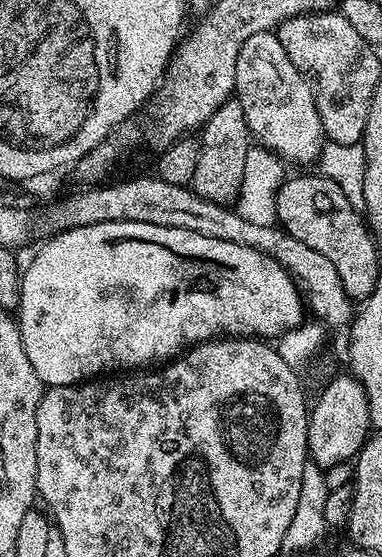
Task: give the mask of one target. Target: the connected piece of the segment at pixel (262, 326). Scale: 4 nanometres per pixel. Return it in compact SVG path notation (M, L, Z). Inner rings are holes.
M133 222L95 223L72 230L60 230L58 234L48 237L44 242L47 243L36 252L35 259L28 266L26 263L22 271L17 321L21 340L25 344L25 356L29 356L29 364L33 364L33 372L37 372L37 376L47 388L74 386L84 380L103 376L99 374L113 369L114 366L147 368L152 364L163 364L182 355L184 351L198 343L209 342L220 336L254 336L259 340L278 340L287 331L295 330L305 322L303 318L305 299L290 271L286 270L276 259L263 254L257 248L230 243L229 240L217 240L185 228Z

